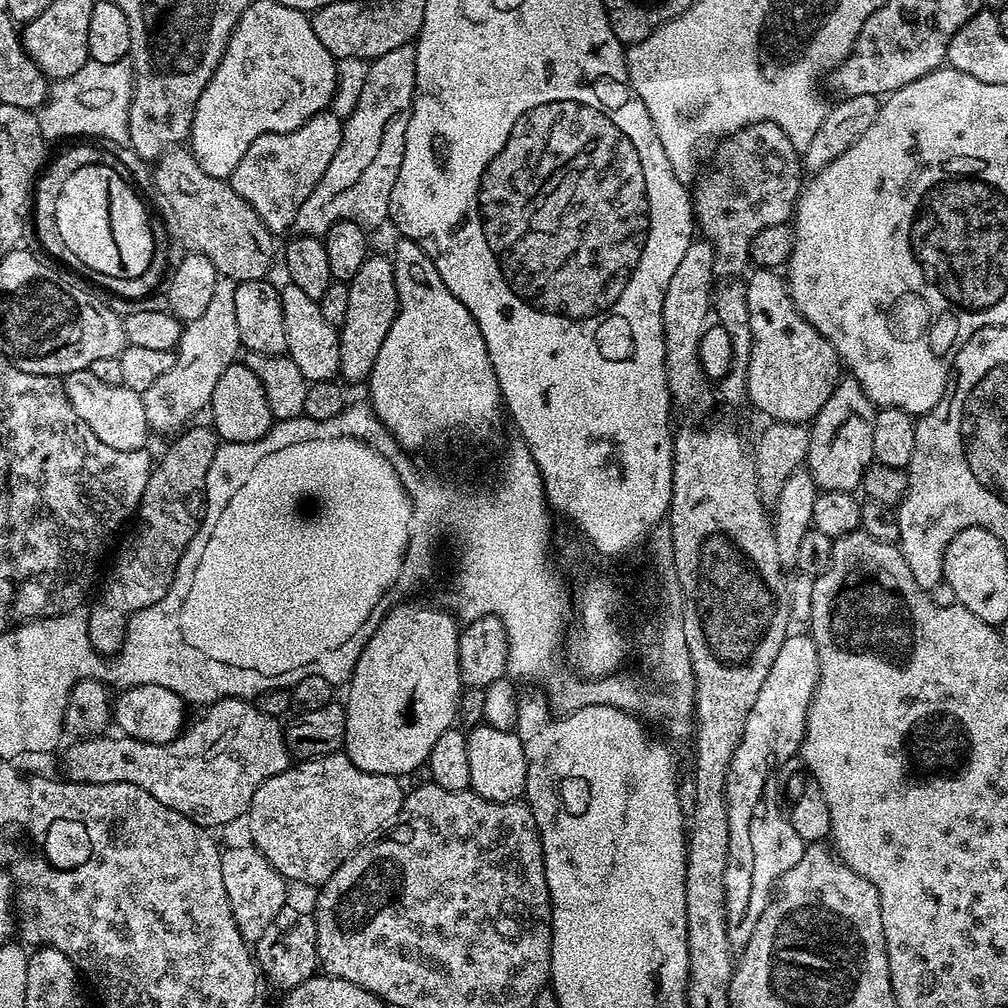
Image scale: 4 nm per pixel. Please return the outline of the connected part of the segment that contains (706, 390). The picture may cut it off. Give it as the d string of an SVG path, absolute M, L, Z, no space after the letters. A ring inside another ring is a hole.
M693 239L690 250L686 250L682 262L678 265L678 270L674 270L674 274L670 277L670 286L666 286L666 298L662 302L668 391L677 409L704 408L711 402L712 392L714 396L713 385L706 379L698 362L698 342L710 323L710 309L713 307L714 295L712 271L715 253L712 243L708 240Z

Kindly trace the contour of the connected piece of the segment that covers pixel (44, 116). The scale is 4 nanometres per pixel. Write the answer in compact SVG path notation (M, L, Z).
M124 60L113 64L89 62L82 66L82 70L78 70L78 74L70 74L70 78L57 80L49 87L48 99L38 112L40 129L48 142L76 136L72 138L109 140L112 144L124 146L128 144L128 111L131 101L131 63Z

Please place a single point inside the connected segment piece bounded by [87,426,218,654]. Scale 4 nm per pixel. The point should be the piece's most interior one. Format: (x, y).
(171, 507)

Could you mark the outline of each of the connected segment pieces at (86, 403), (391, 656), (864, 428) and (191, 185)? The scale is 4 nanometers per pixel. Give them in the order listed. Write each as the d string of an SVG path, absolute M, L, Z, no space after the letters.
M87 368L71 372L63 377L64 393L74 406L78 418L98 434L106 446L114 446L114 450L139 452L145 447L144 443L150 435L150 427L146 418L141 393L130 390L124 384L107 384L102 378L94 378L94 374Z
M408 602L393 603L387 614L384 615L384 620L378 626L378 630L374 630L370 642L366 642L366 646L352 671L352 679L346 685L348 700L346 699L344 709L346 714L346 734L344 735L343 751L352 759L354 766L358 766L370 774L386 774L397 778L404 778L407 772L412 772L415 768L423 769L427 765L430 750L434 750L434 742L438 742L438 737L446 734L446 730L457 723L457 712L462 691L460 671L458 670L458 642L460 641L461 625L458 623L457 617L447 607L444 607L444 609L435 608L432 604L404 603Z
M841 377L809 429L810 450L805 463L819 491L852 492L863 483L864 471L875 459L873 446L877 411L856 379Z
M184 146L169 148L155 161L153 168L156 168L152 172L156 208L168 227L167 235L173 241L176 239L185 253L197 252L210 258L221 277L235 282L263 280L269 275L274 233L232 189L228 180L210 178Z

